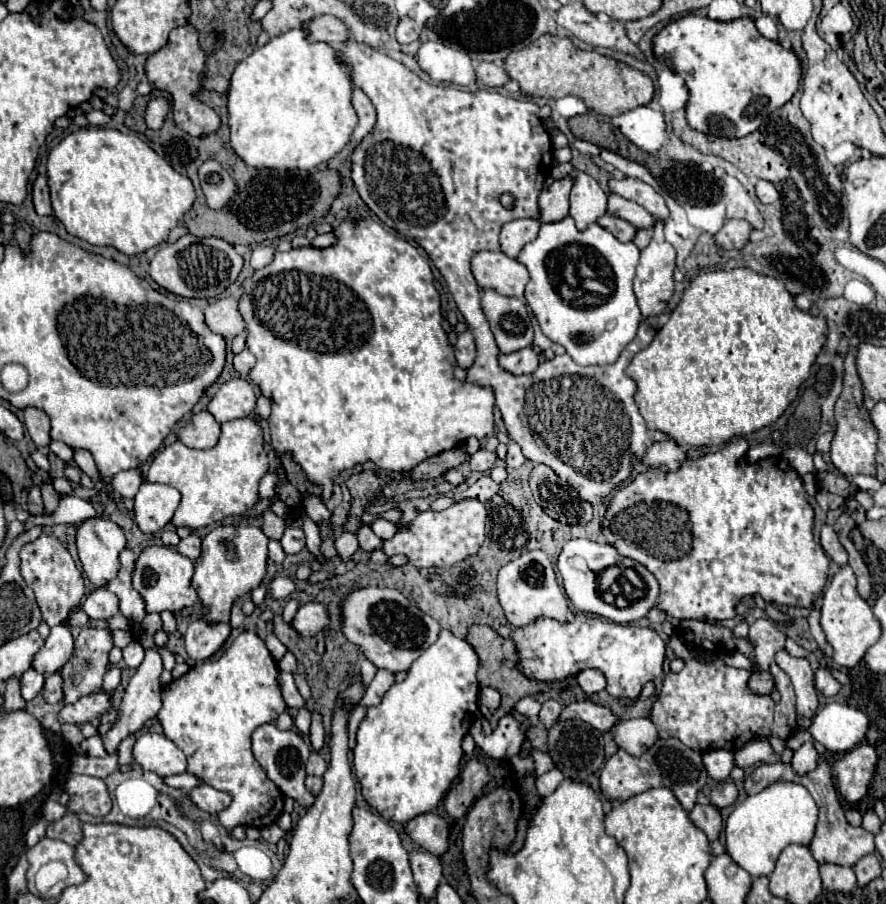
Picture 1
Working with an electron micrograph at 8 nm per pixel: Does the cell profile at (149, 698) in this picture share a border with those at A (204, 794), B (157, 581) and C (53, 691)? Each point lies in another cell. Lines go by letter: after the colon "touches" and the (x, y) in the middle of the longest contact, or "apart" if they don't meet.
A: apart
B: apart
C: apart

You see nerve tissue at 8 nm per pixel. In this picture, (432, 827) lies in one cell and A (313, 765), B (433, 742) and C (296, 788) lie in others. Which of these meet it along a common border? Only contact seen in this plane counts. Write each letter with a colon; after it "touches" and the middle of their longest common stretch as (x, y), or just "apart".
A: apart
B: touches (420, 814)
C: apart

